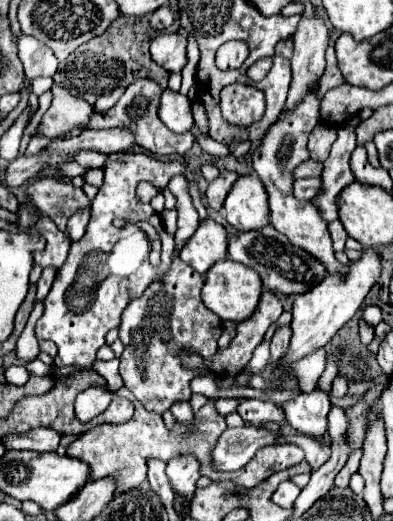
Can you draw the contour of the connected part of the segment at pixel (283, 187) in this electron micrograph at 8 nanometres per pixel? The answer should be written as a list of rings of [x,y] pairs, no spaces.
[[[312,90],[294,110],[282,112],[280,120],[266,132],[260,148],[252,156],[252,162],[254,162],[254,170],[258,172],[264,188],[270,196],[272,226],[278,232],[282,232],[294,246],[300,246],[306,252],[310,252],[312,256],[316,256],[326,266],[326,272],[332,274],[332,272],[344,272],[346,266],[334,258],[328,224],[320,218],[316,206],[312,206],[310,202],[300,202],[292,196],[292,170],[300,162],[310,158],[310,154],[306,150],[306,142],[308,142],[312,128],[318,124],[318,104],[320,104],[320,98]]]

